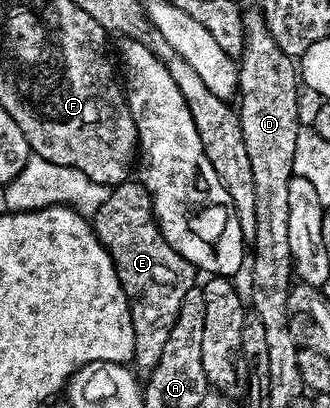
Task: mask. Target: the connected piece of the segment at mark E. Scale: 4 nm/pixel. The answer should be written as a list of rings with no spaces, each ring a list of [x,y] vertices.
[[[127,180],[113,187],[108,200],[104,200],[104,204],[100,204],[100,208],[92,215],[92,225],[100,244],[104,244],[112,256],[118,279],[130,305],[134,329],[134,362],[139,371],[149,372],[160,360],[164,344],[168,344],[168,332],[172,332],[176,324],[184,296],[195,289],[195,268],[164,240],[158,221],[154,219],[150,194],[141,181]]]

